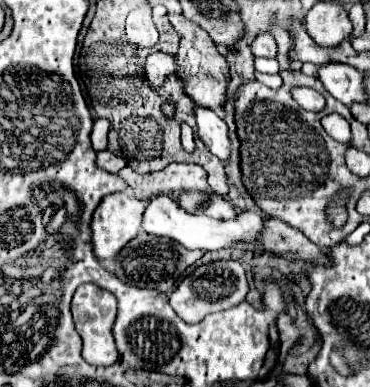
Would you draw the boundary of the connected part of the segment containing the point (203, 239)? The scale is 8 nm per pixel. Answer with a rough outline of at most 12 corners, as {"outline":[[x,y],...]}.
{"outline":[[169,195],[143,213],[143,231],[187,249],[251,243],[261,215],[191,215]]}

